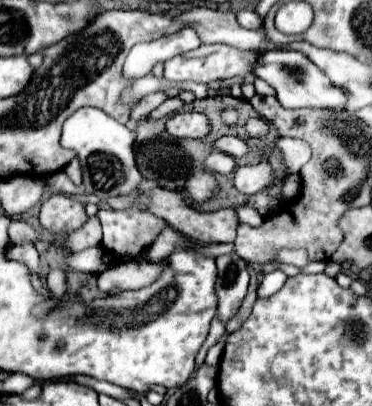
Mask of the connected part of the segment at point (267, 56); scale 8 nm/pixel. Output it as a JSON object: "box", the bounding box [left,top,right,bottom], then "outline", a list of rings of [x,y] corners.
{"box":[252,51,344,109],"outline":[[[266,51],[262,57],[258,57],[258,65],[254,65],[252,75],[264,79],[268,85],[276,89],[278,101],[286,109],[300,109],[300,107],[326,107],[326,109],[344,109],[344,93],[334,87],[328,77],[310,63],[302,53],[298,51]]]}

